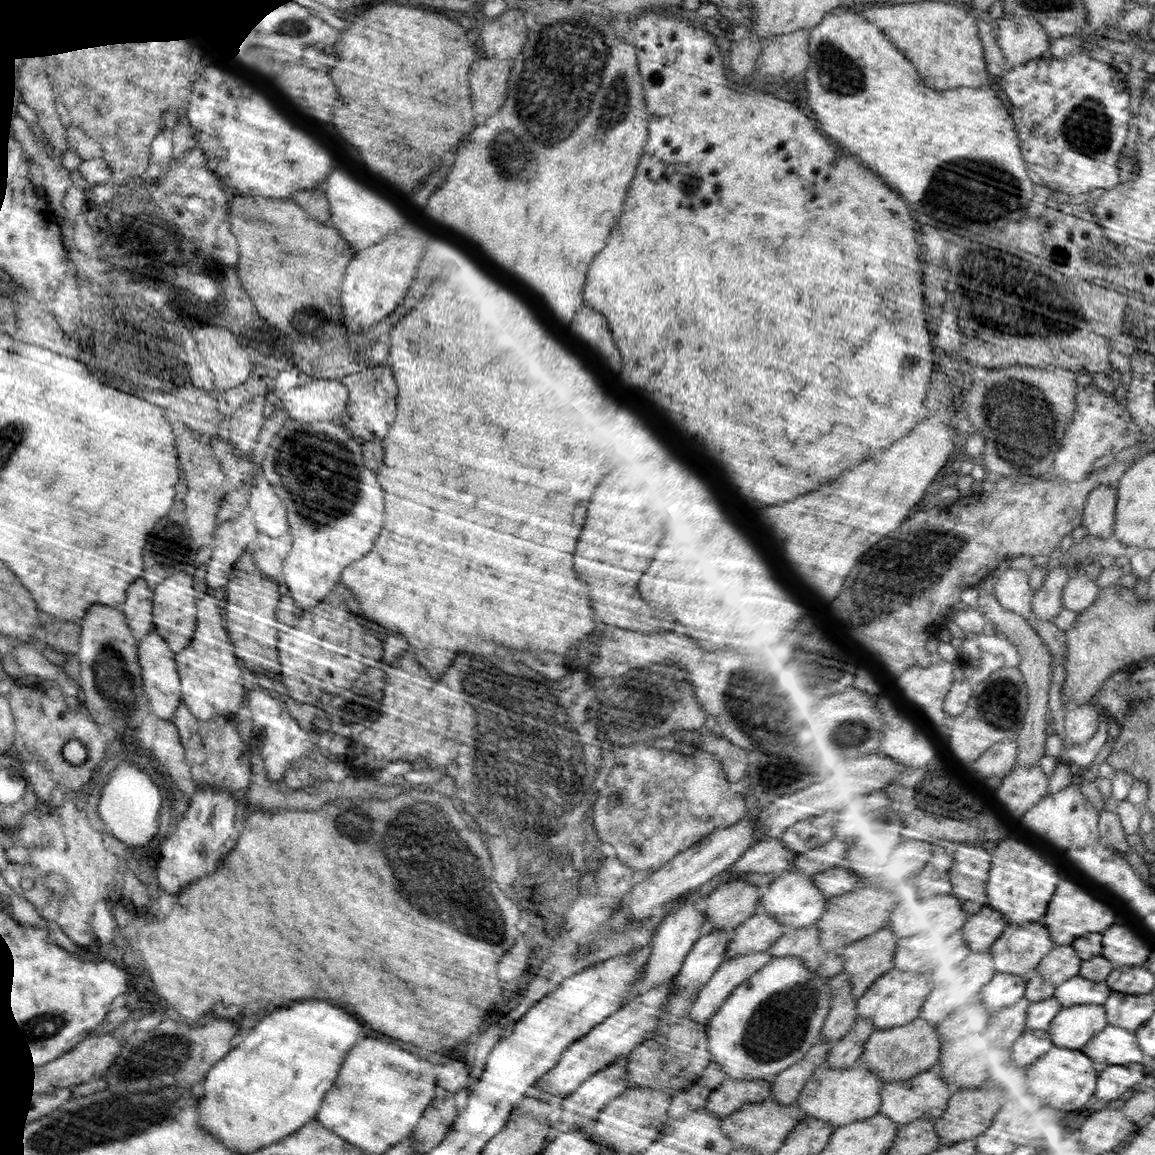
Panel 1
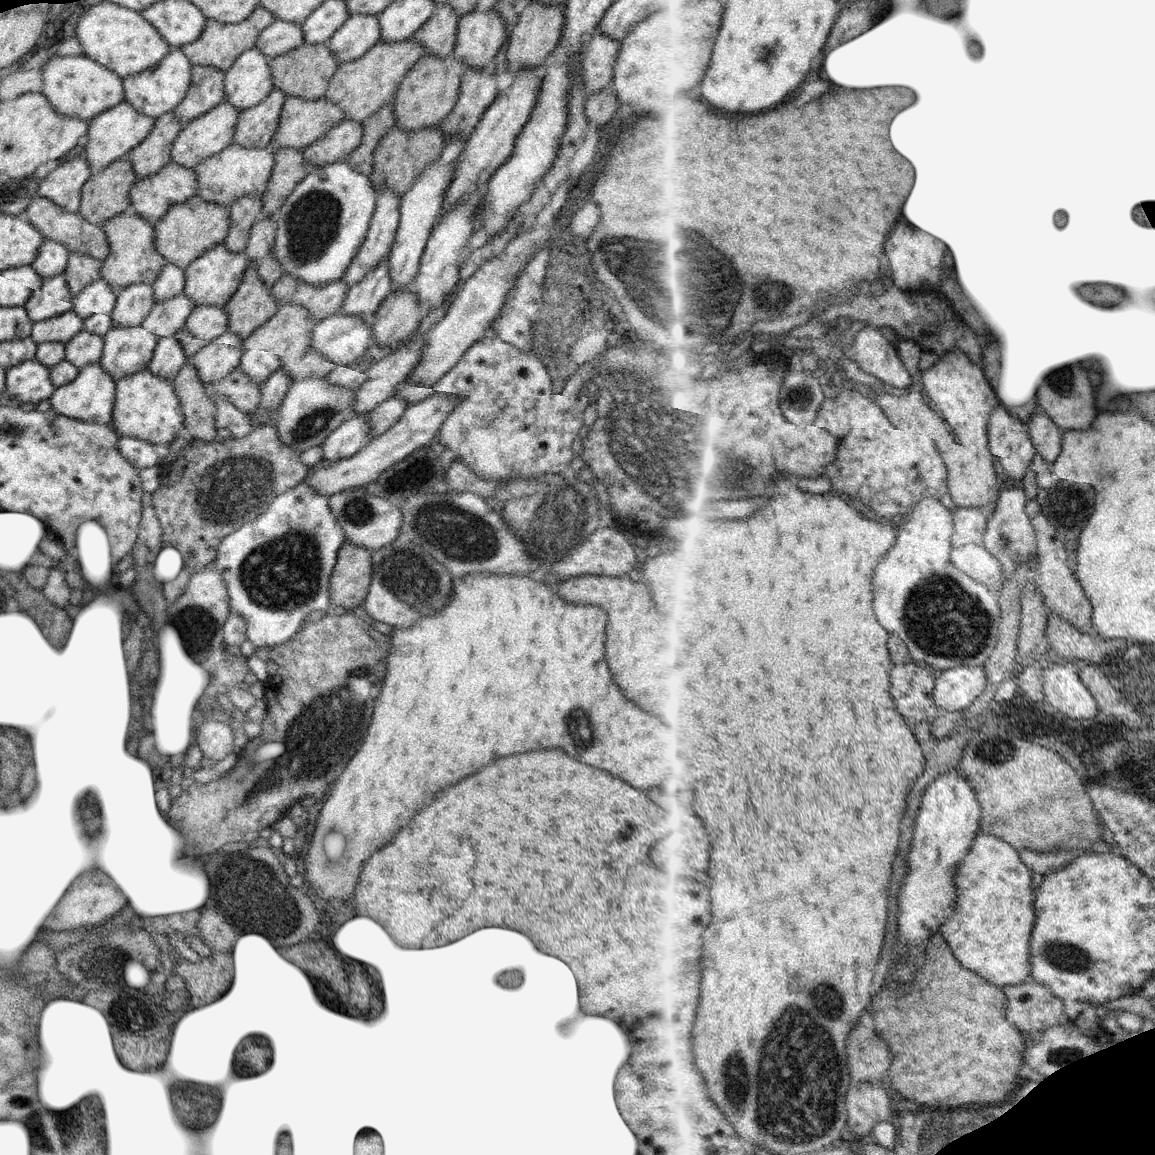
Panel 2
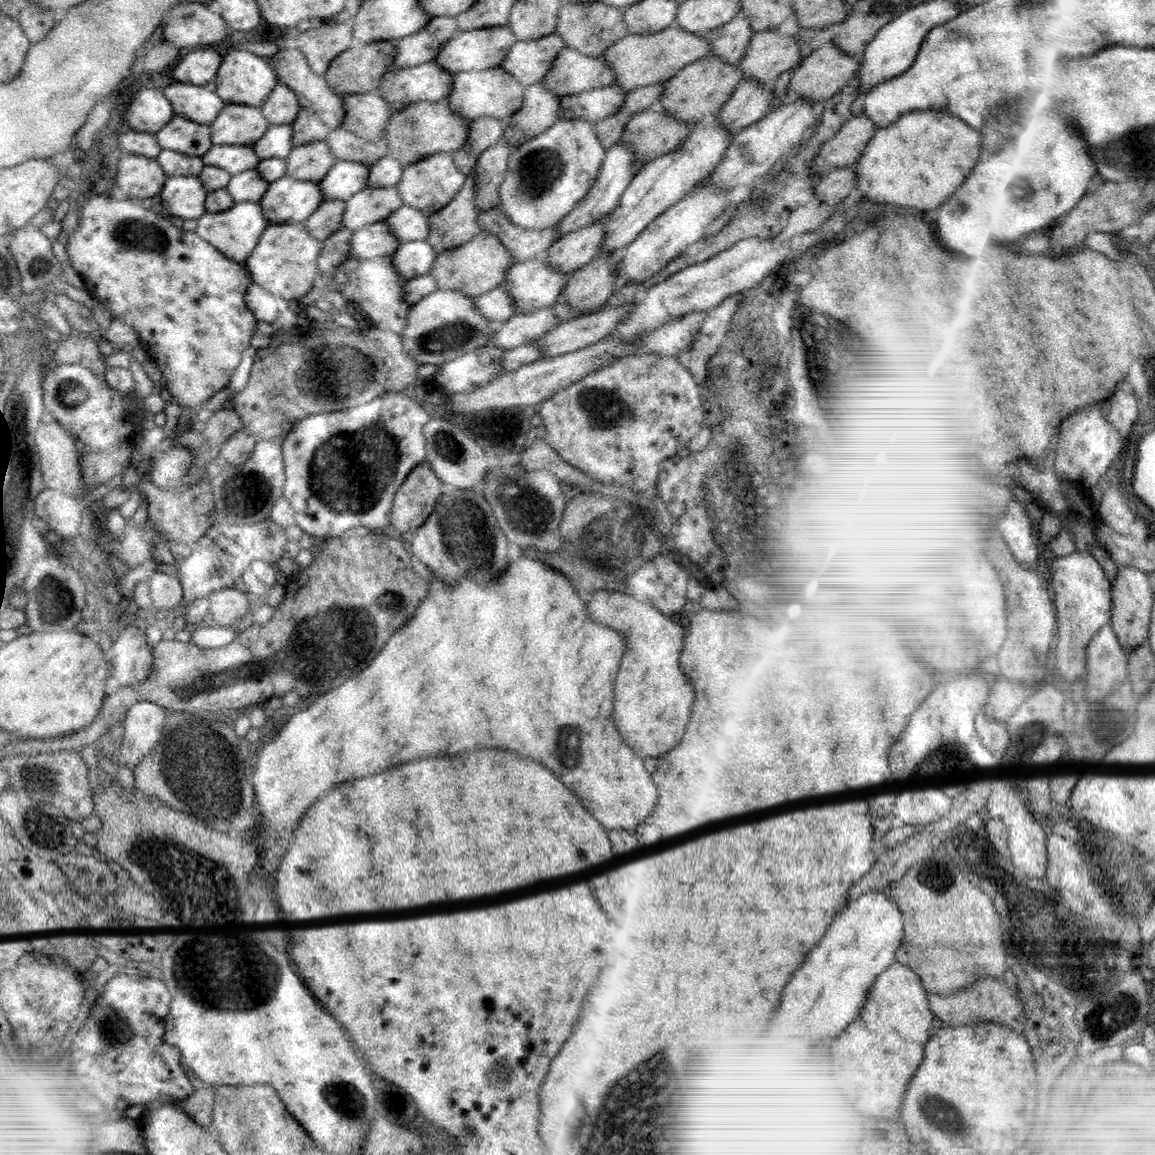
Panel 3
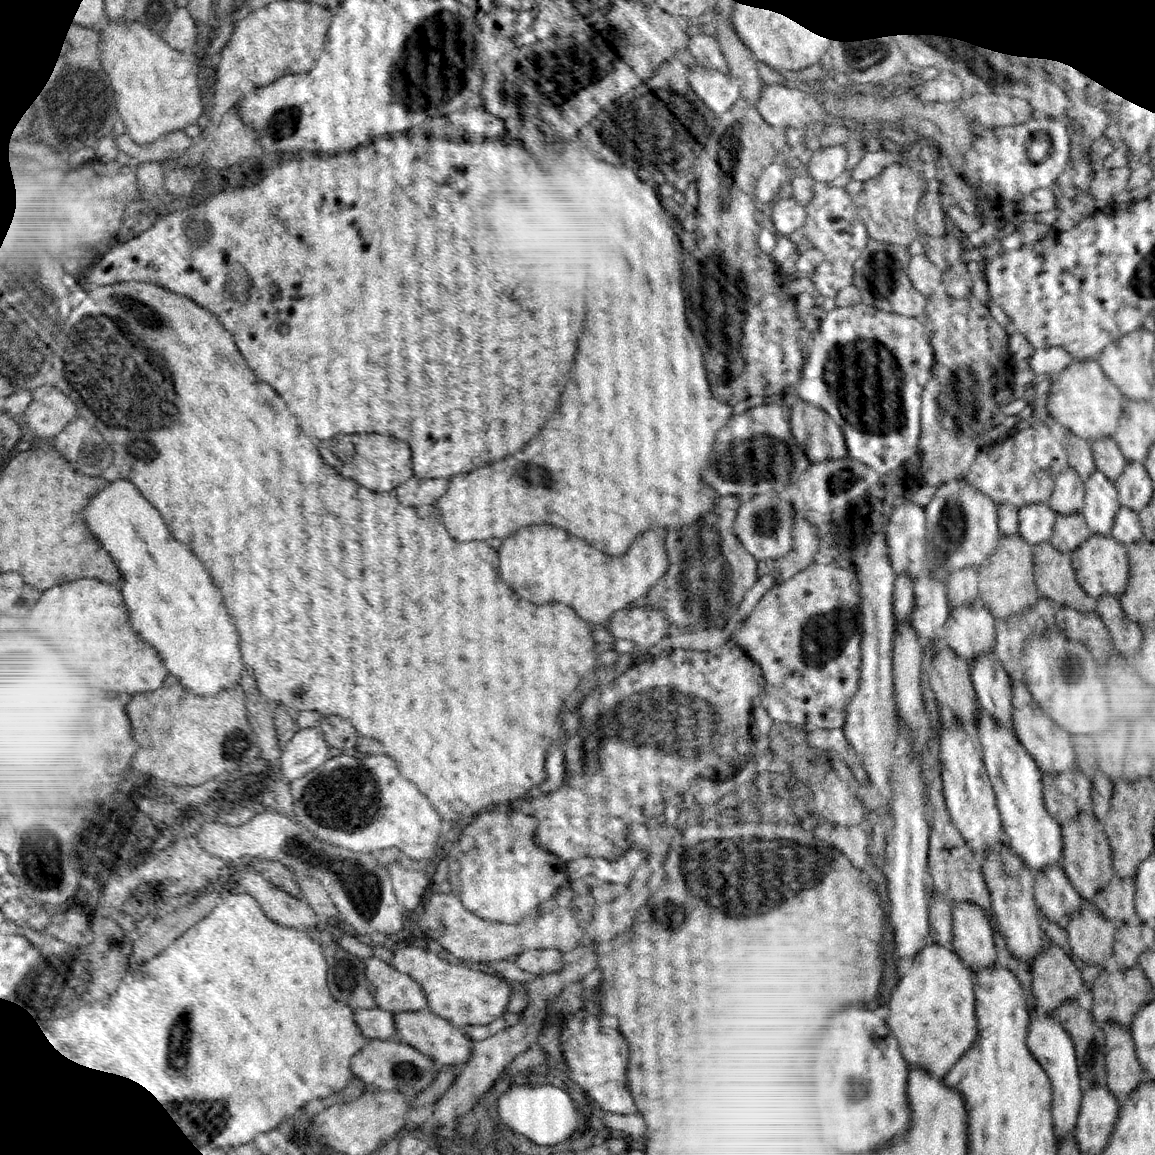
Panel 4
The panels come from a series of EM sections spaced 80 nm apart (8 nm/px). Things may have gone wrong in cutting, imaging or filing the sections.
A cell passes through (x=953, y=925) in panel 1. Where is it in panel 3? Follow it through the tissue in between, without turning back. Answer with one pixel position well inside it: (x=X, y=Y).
(x=376, y=240)

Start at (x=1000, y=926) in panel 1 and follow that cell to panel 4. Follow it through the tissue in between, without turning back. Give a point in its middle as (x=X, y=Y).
(x=1109, y=460)

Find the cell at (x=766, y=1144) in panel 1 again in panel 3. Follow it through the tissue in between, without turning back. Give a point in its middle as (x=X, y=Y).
(x=572, y=72)

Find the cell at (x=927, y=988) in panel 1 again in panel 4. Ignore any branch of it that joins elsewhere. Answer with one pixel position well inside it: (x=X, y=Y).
(x=1101, y=565)

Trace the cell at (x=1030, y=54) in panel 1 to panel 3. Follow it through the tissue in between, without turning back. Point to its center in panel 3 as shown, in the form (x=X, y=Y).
(x=175, y=1141)

